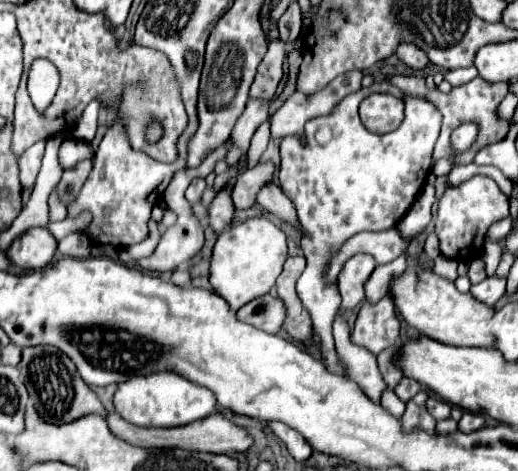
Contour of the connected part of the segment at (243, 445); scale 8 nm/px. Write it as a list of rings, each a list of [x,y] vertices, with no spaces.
[[[109,413],[107,415],[107,423],[109,429],[125,439],[127,443],[135,445],[135,447],[155,447],[155,449],[187,449],[187,451],[207,451],[207,453],[231,453],[231,451],[247,451],[251,445],[251,437],[247,435],[245,429],[233,425],[231,421],[227,421],[223,415],[215,413],[209,415],[205,419],[199,419],[195,423],[189,423],[185,427],[173,427],[173,429],[143,429],[143,427],[135,427],[127,421],[123,421],[117,413]]]

